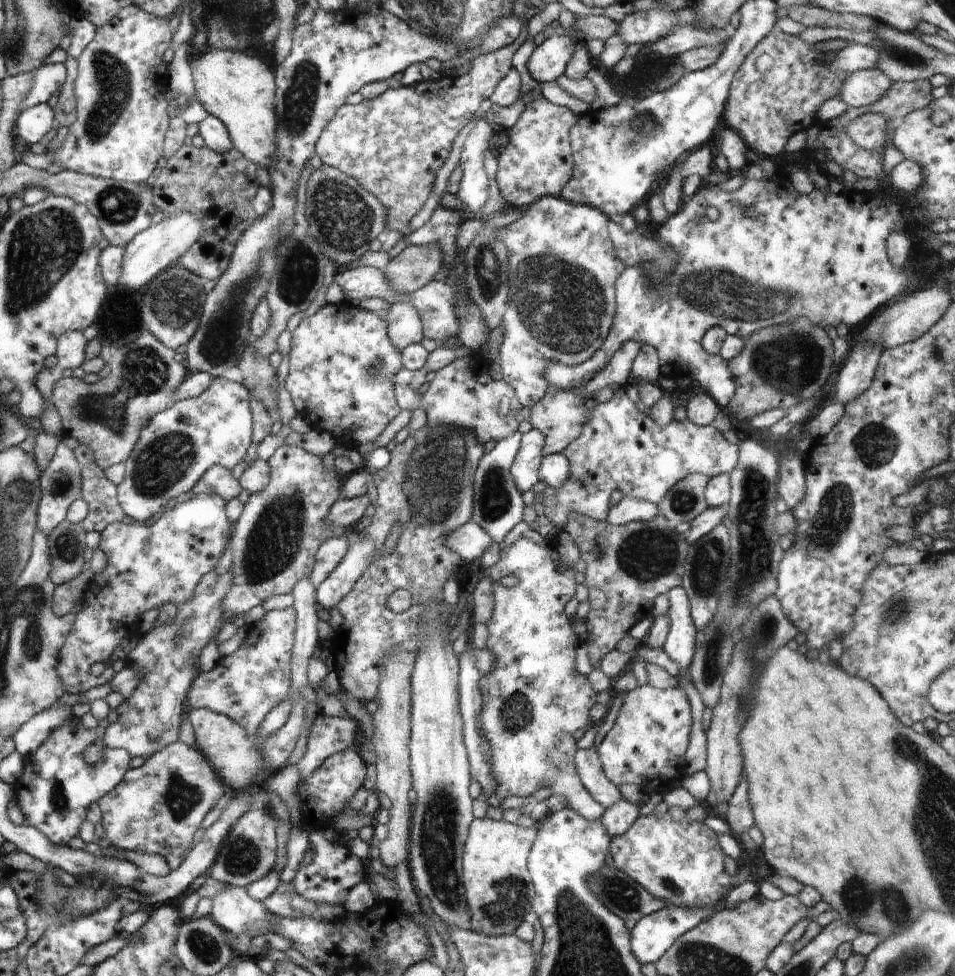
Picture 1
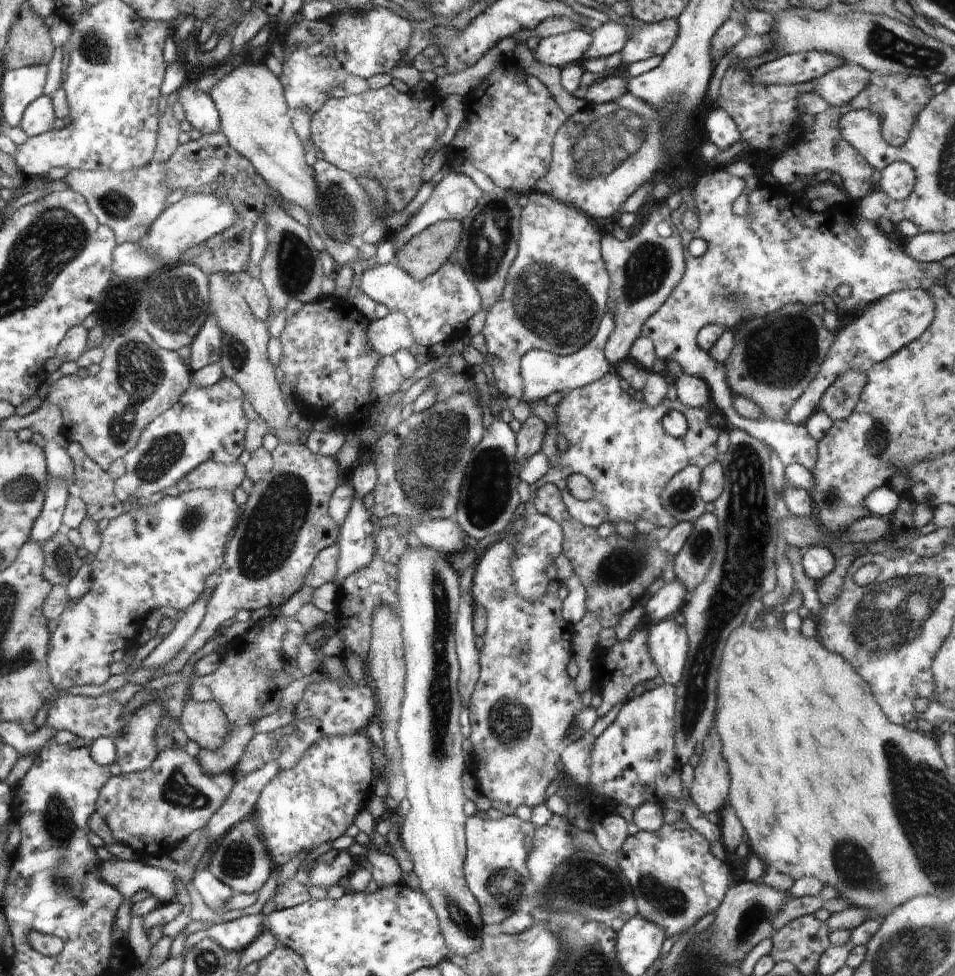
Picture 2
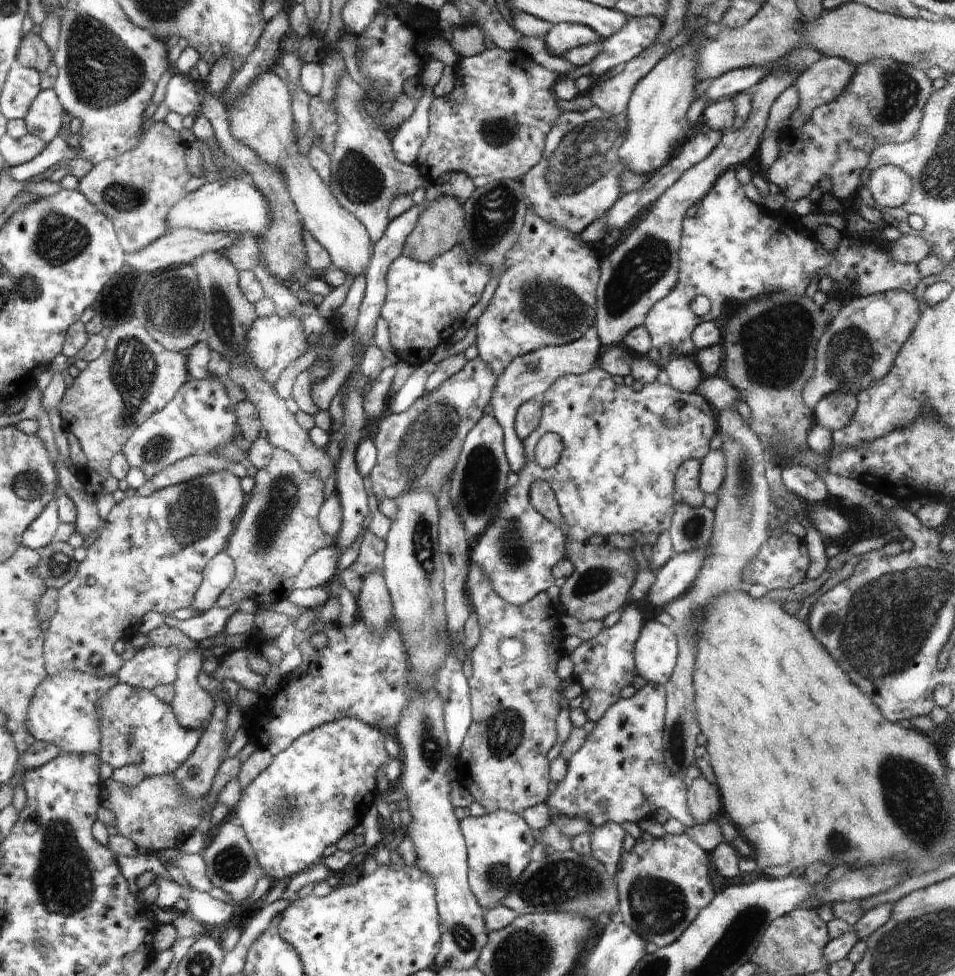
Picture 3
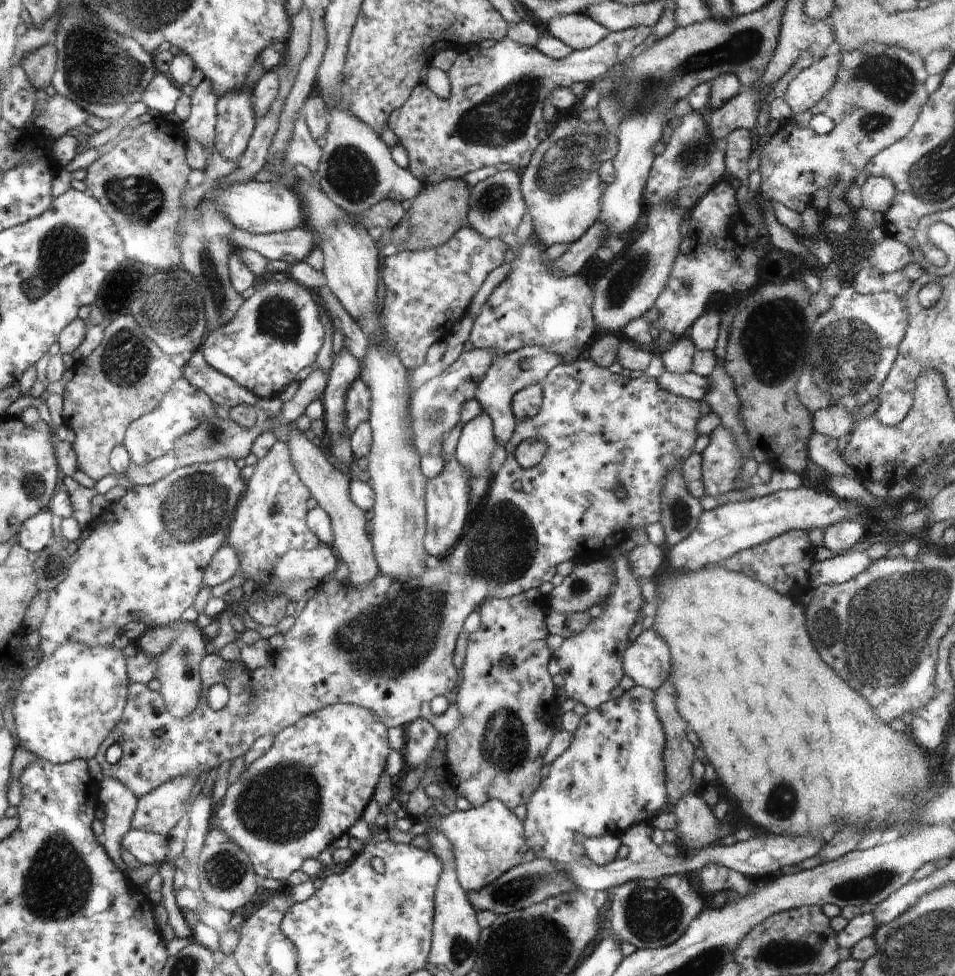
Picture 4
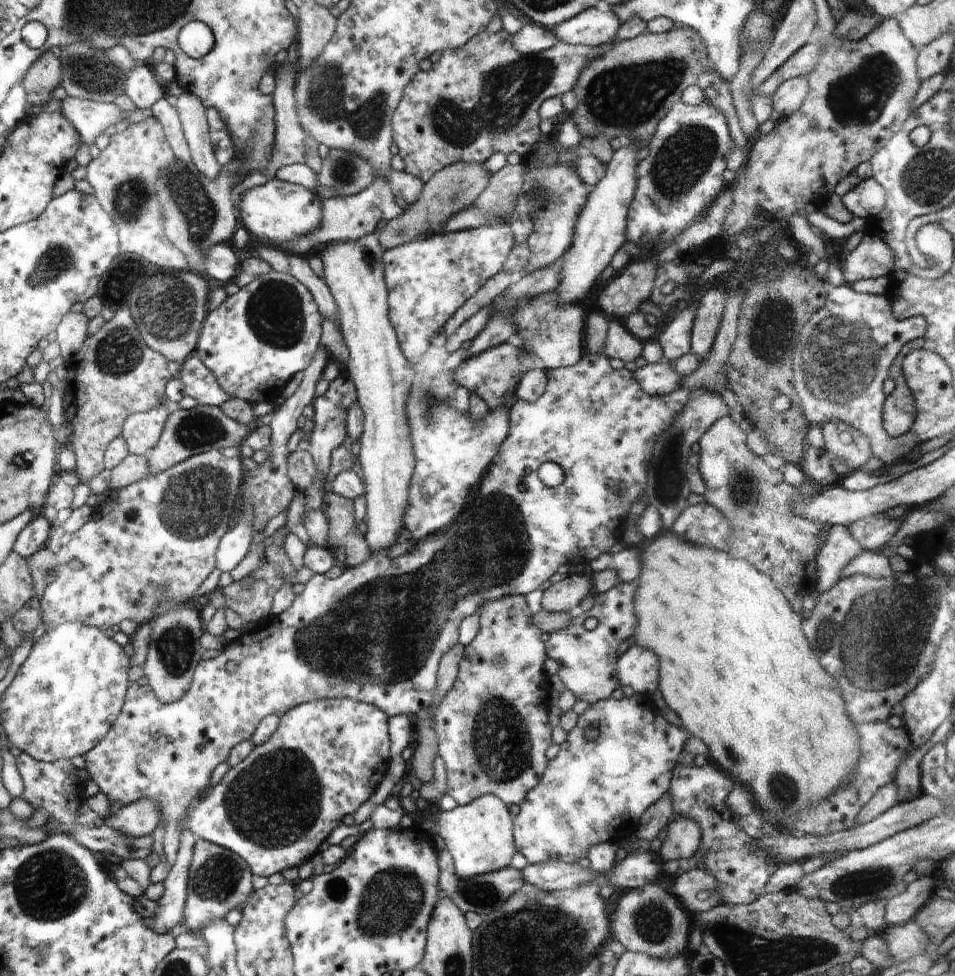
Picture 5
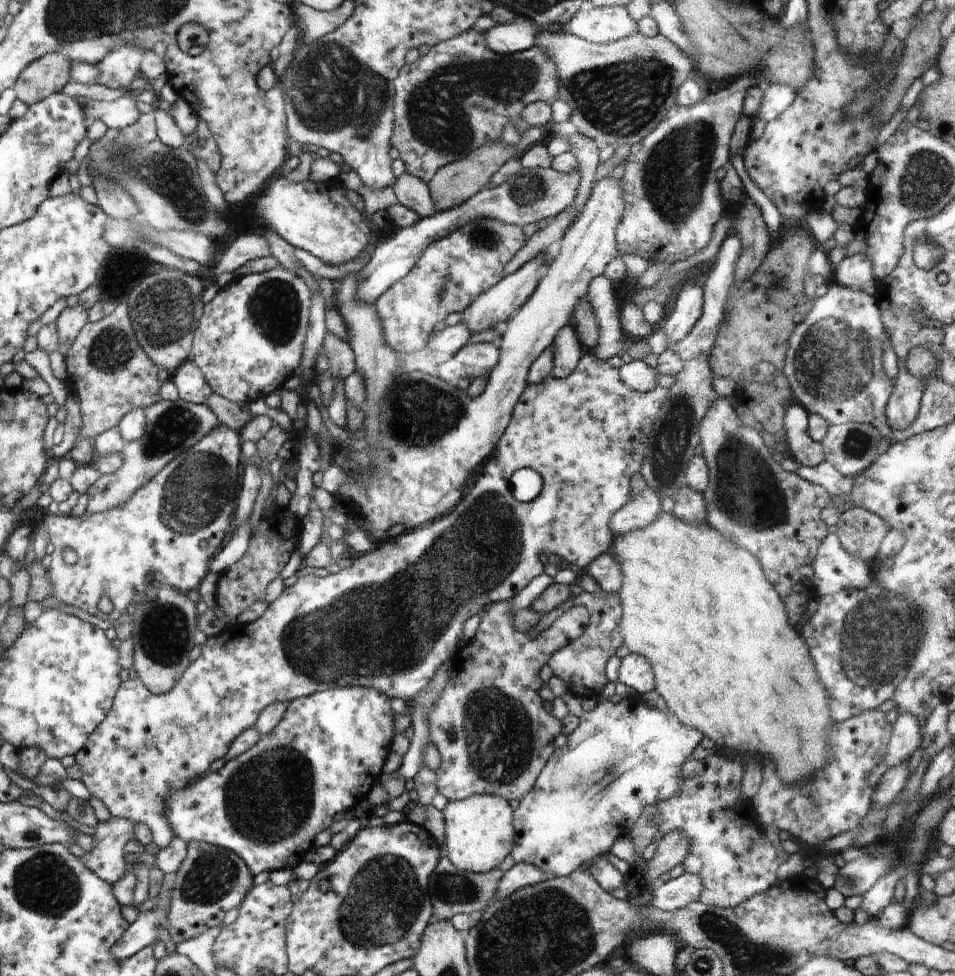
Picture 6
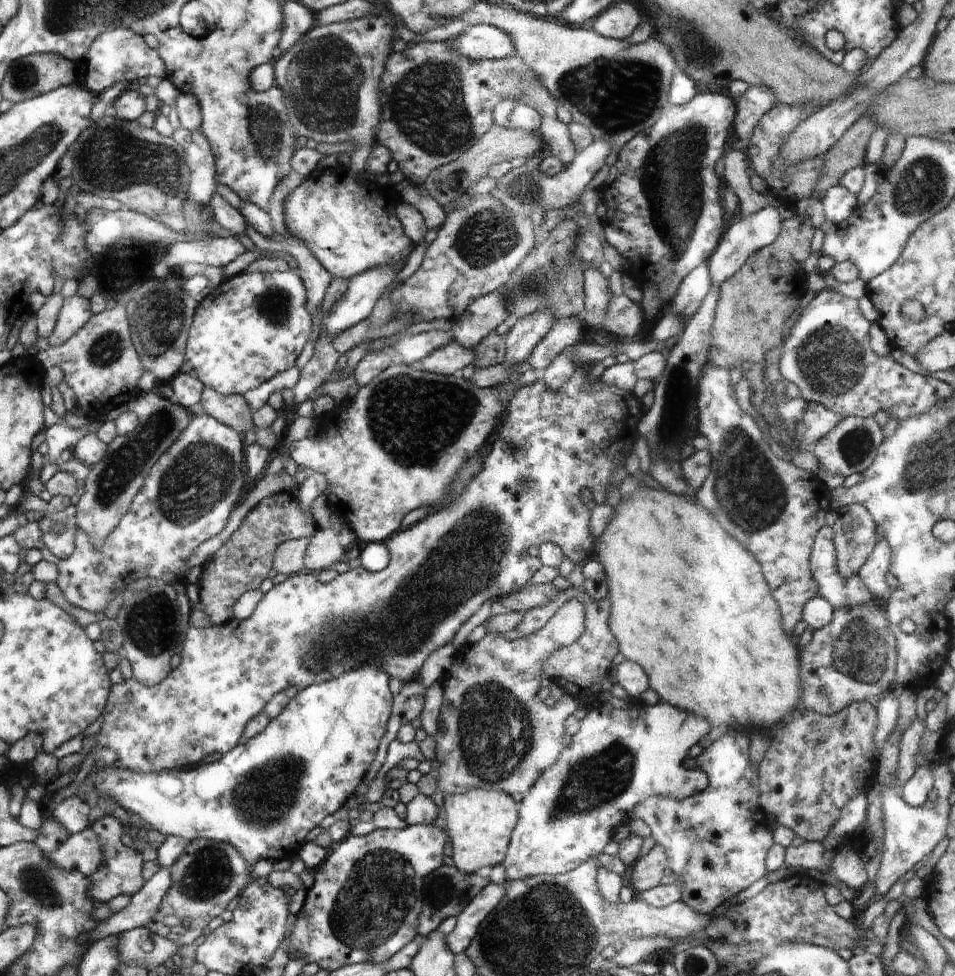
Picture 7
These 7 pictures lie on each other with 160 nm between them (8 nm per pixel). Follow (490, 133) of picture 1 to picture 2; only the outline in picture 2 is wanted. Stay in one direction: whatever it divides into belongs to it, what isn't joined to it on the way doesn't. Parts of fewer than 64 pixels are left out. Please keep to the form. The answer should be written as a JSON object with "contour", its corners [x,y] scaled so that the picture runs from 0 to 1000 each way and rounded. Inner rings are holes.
{"contour":[[[471,178],[465,181],[458,191],[453,192],[454,196],[446,209],[444,209],[437,218],[430,221],[426,231],[417,239],[406,241],[414,248],[416,258],[420,255],[420,252],[423,252],[436,239],[442,238],[445,234],[448,234],[459,226],[477,224],[484,227],[486,223],[488,223],[488,220],[494,217],[497,209],[501,209],[501,205],[503,205],[506,198],[506,195],[503,195],[494,183],[484,178]]]}

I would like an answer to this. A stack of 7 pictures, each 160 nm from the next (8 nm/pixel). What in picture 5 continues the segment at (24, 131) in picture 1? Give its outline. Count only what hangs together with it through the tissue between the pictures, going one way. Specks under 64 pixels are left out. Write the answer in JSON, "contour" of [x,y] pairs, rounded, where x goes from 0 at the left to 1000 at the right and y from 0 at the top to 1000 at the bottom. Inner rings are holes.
{"contour":[[[70,98],[65,103],[65,115],[91,150],[113,129],[124,126],[134,107],[106,106],[94,101]]]}

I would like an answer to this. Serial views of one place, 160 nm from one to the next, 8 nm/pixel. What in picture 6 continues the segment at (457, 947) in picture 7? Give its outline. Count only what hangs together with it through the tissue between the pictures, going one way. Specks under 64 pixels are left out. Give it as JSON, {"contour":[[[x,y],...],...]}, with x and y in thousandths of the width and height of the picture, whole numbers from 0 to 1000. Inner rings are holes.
{"contour":[[[543,883],[528,894],[517,921],[526,921],[551,907],[560,907],[580,899],[558,885]]]}

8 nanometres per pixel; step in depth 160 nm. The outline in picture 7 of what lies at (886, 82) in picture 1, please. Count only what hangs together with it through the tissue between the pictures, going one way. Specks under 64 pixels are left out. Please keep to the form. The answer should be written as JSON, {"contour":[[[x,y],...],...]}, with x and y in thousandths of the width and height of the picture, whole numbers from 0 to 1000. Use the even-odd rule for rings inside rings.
{"contour":[[[784,87],[783,92],[770,105],[770,135],[779,145],[784,145],[790,130],[814,102],[809,92],[800,87]]]}

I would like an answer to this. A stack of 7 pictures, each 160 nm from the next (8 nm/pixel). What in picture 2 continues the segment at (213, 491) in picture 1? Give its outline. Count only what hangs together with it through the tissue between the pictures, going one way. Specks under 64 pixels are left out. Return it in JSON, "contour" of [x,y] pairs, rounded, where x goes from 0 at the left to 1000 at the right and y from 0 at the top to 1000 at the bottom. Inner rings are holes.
{"contour":[[[217,471],[196,486],[195,490],[184,498],[191,504],[203,501],[230,501],[243,505],[246,500],[251,498],[257,488],[255,476],[250,474],[238,476]]]}

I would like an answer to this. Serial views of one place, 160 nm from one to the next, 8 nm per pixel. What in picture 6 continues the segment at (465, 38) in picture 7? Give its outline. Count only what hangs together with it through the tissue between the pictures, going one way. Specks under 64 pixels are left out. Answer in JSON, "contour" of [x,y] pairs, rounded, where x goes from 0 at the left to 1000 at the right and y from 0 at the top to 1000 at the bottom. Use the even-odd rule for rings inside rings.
{"contour":[[[543,17],[540,24],[524,24],[508,33],[508,45],[517,53],[538,55],[562,45],[564,29],[554,20]]]}

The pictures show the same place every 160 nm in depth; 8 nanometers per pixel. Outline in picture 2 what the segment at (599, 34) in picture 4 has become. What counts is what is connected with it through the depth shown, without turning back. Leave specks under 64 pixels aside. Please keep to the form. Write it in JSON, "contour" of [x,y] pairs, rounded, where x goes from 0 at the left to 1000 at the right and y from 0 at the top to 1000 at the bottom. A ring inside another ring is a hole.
{"contour":[[[612,31],[568,38],[558,57],[572,68],[587,71],[612,59],[618,49],[619,39],[619,34]]]}

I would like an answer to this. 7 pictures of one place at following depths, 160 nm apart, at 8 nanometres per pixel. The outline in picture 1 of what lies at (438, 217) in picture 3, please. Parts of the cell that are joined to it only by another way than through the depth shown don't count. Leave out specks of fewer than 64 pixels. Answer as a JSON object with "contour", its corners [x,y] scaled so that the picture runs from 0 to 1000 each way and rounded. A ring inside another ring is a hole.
{"contour":[[[457,249],[445,253],[429,251],[406,267],[401,278],[409,294],[419,302],[426,302],[454,286],[463,270],[463,259]]]}

